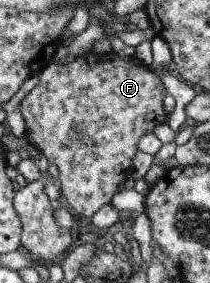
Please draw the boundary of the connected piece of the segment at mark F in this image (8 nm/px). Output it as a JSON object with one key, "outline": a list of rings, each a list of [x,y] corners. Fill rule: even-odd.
{"outline":[[[86,51],[68,64],[48,63],[37,76],[38,83],[19,103],[25,124],[24,140],[56,166],[59,192],[80,218],[89,220],[100,206],[110,204],[112,195],[132,177],[131,160],[140,137],[166,123],[162,98],[167,92],[155,72],[141,61],[134,56],[120,58],[114,53],[98,55]]]}

